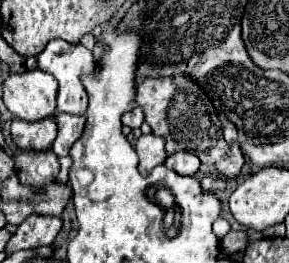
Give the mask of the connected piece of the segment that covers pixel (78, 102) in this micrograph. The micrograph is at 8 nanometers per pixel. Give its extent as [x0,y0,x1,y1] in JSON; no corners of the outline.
[37,40,93,114]

